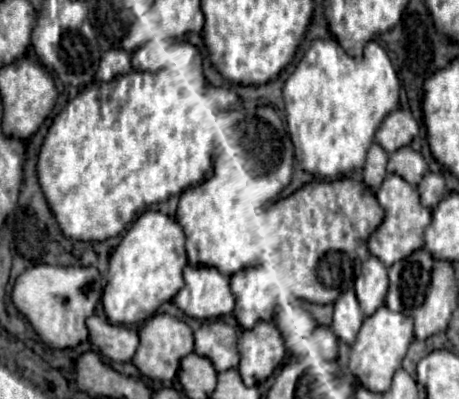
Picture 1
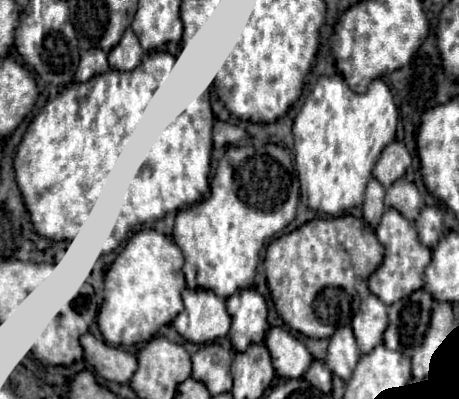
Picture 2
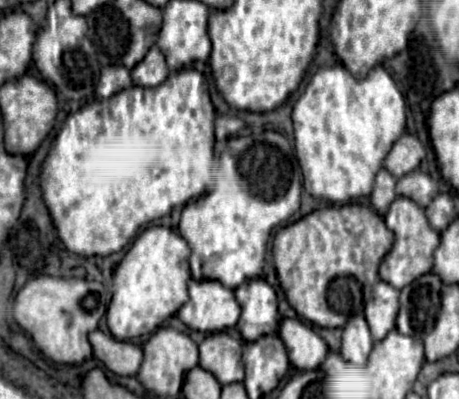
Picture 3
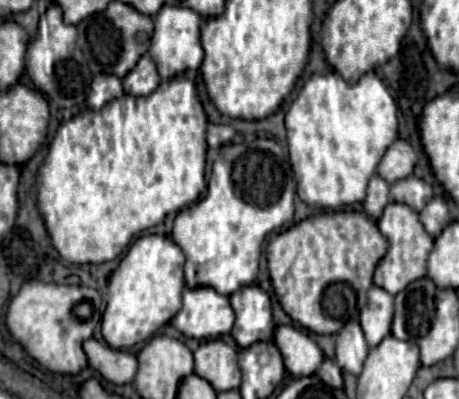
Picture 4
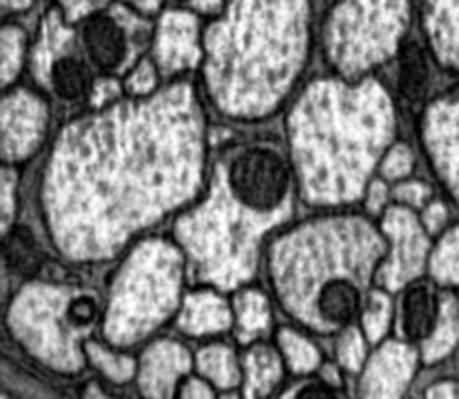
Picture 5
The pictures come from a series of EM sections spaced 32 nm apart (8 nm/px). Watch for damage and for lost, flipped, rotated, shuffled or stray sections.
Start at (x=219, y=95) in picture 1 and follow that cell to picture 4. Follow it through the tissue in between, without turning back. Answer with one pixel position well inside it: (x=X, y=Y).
(x=218, y=136)

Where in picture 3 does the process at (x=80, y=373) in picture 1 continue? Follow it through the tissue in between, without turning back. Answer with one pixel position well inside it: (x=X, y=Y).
(x=103, y=398)

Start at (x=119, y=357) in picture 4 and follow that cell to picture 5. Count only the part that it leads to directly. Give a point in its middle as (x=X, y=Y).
(x=119, y=368)

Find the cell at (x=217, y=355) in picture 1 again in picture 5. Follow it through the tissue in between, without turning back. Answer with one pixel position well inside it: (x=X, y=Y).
(x=218, y=362)

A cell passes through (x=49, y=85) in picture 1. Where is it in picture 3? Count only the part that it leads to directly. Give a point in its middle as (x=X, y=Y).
(x=30, y=107)

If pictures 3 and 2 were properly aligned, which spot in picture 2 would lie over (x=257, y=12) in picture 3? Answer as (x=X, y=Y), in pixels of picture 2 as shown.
(x=257, y=19)

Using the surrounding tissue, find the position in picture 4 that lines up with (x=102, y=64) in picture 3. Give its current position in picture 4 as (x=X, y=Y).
(x=94, y=72)

